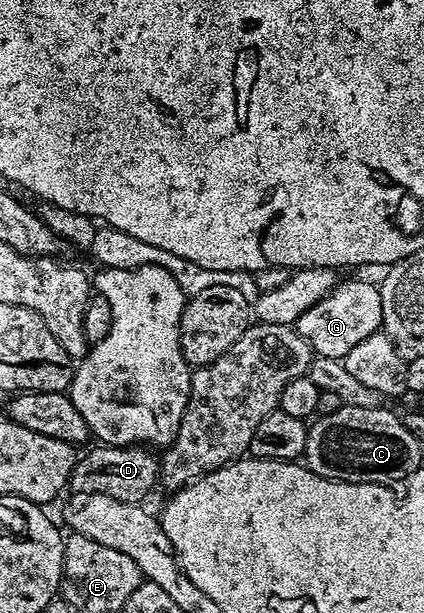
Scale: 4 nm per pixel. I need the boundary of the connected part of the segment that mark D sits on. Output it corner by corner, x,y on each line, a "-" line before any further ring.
95,445
91,454
86,454
74,463
74,470
70,473
69,489
74,494
85,496
90,494
107,494
120,502
145,503
145,498
153,492
154,486
160,482
160,458
153,449
145,445
136,446
108,446

